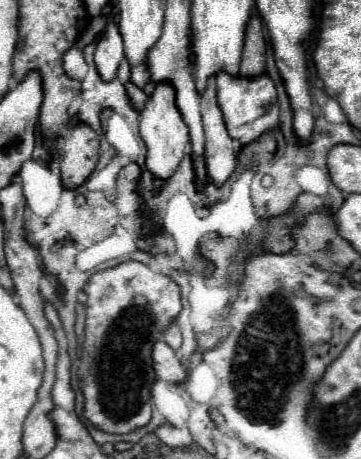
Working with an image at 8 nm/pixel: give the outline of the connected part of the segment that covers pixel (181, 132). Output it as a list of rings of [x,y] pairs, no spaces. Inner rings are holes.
[[[160,82],[154,90],[154,94],[148,98],[146,106],[144,106],[144,112],[140,112],[140,136],[148,148],[148,154],[146,154],[146,170],[158,178],[158,180],[168,180],[182,156],[188,152],[188,128],[178,112],[178,108],[174,106],[174,88],[168,84],[168,82]]]

